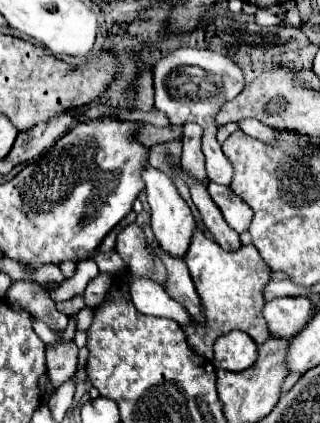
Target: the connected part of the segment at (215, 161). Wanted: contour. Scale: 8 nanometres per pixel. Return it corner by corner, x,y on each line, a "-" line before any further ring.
179,48
173,54
165,56
153,70
155,76
155,108
165,112
171,120
171,124
187,124
187,122
195,122
199,124
205,134
203,134
203,154
205,154
205,169
207,178
220,185
229,186
231,176
233,176
233,168
229,164
229,160
225,158
225,154
221,152
221,144
215,138
215,116
221,110
221,106
229,100
233,100
235,96
241,94
243,86
245,86
245,76
243,70
237,62
233,62
229,56
223,56
219,52
213,50
199,50
199,48

